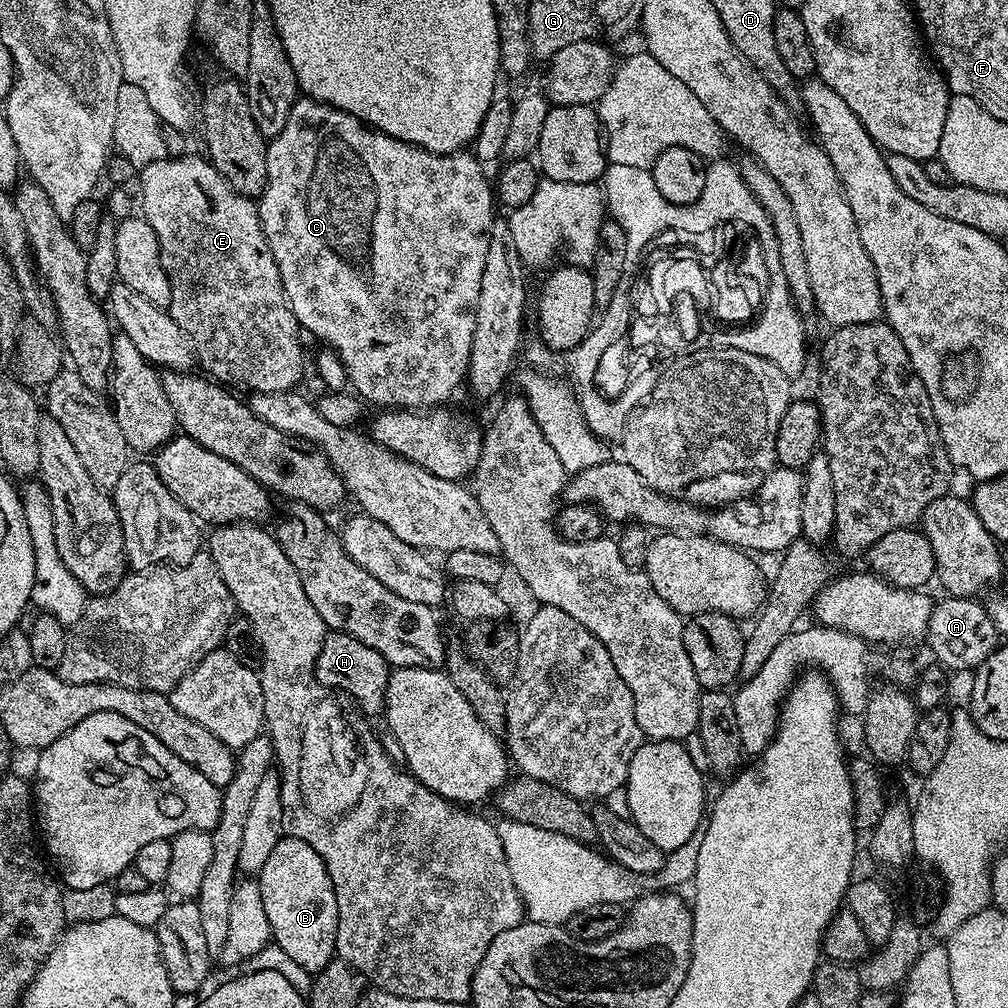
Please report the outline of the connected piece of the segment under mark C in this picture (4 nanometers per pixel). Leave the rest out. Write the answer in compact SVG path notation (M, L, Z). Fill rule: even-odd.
M297 98L294 106L290 110L290 118L286 118L286 126L282 126L282 134L271 137L268 140L268 153L266 154L266 186L258 197L258 211L260 214L260 225L266 234L266 242L270 246L270 250L274 254L274 262L278 266L278 274L282 278L282 286L284 287L284 297L288 300L288 305L292 308L292 313L301 329L305 333L308 332L312 336L317 336L321 340L321 345L327 346L342 362L344 367L344 375L347 383L350 385L351 391L359 396L361 400L369 405L380 404L384 410L431 410L439 408L452 396L452 391L459 384L465 383L468 374L468 363L470 362L470 346L474 338L474 322L476 321L476 307L478 306L478 294L482 290L482 270L486 270L486 250L488 249L488 235L492 233L492 221L494 213L492 213L492 200L494 204L494 188L484 177L486 172L485 165L476 159L471 151L461 150L459 152L447 152L446 154L438 154L437 152L428 152L425 148L419 148L413 144L402 142L398 138L388 136L384 132L373 130L363 120L359 120L356 116L351 116L349 112L338 110L329 104L323 104L321 100L309 100L307 98Z

